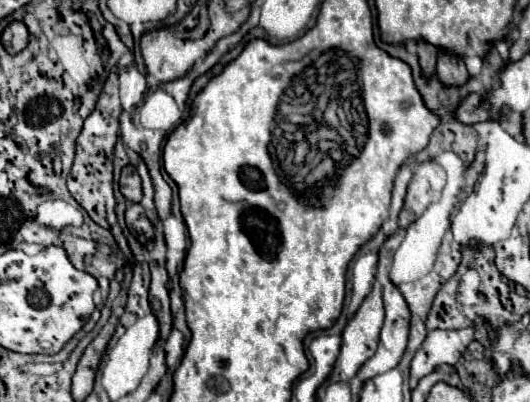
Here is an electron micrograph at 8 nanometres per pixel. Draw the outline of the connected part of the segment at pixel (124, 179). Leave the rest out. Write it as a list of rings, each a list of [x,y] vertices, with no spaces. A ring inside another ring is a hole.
[[[127,166],[123,168],[121,172],[121,180],[119,180],[119,188],[125,196],[125,200],[129,202],[141,202],[141,180],[139,180],[139,174],[135,172],[133,166]]]

